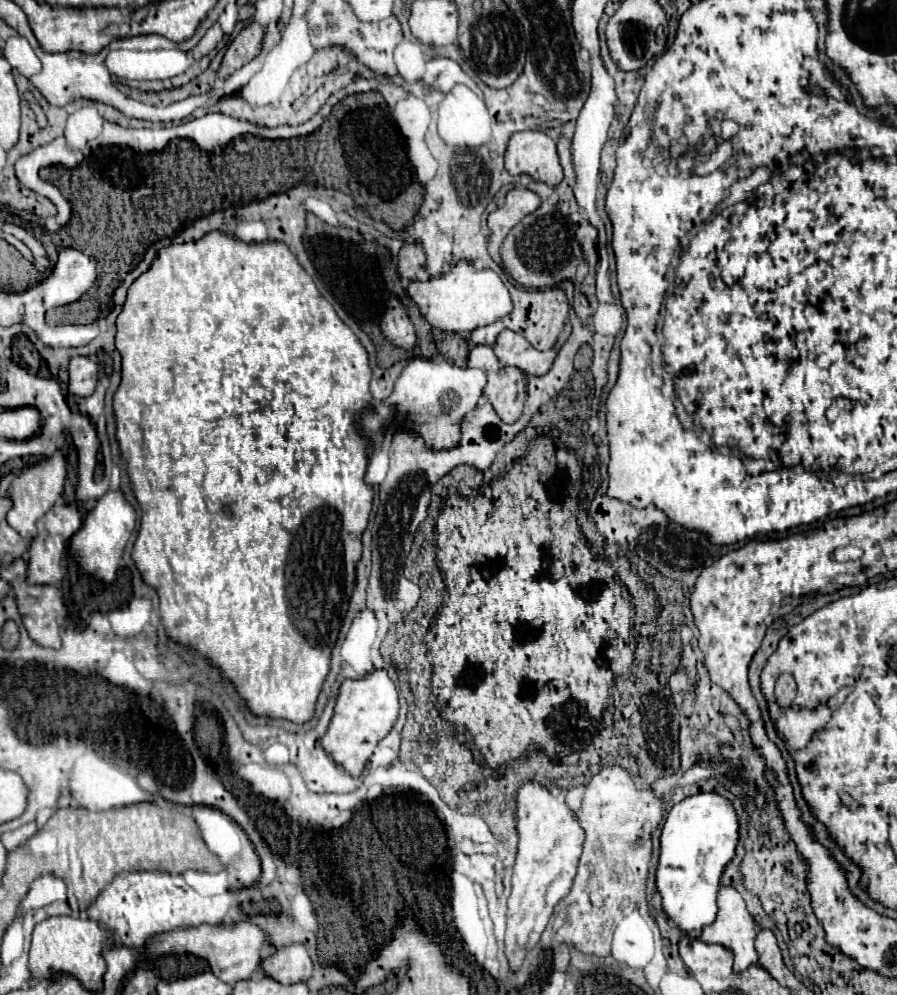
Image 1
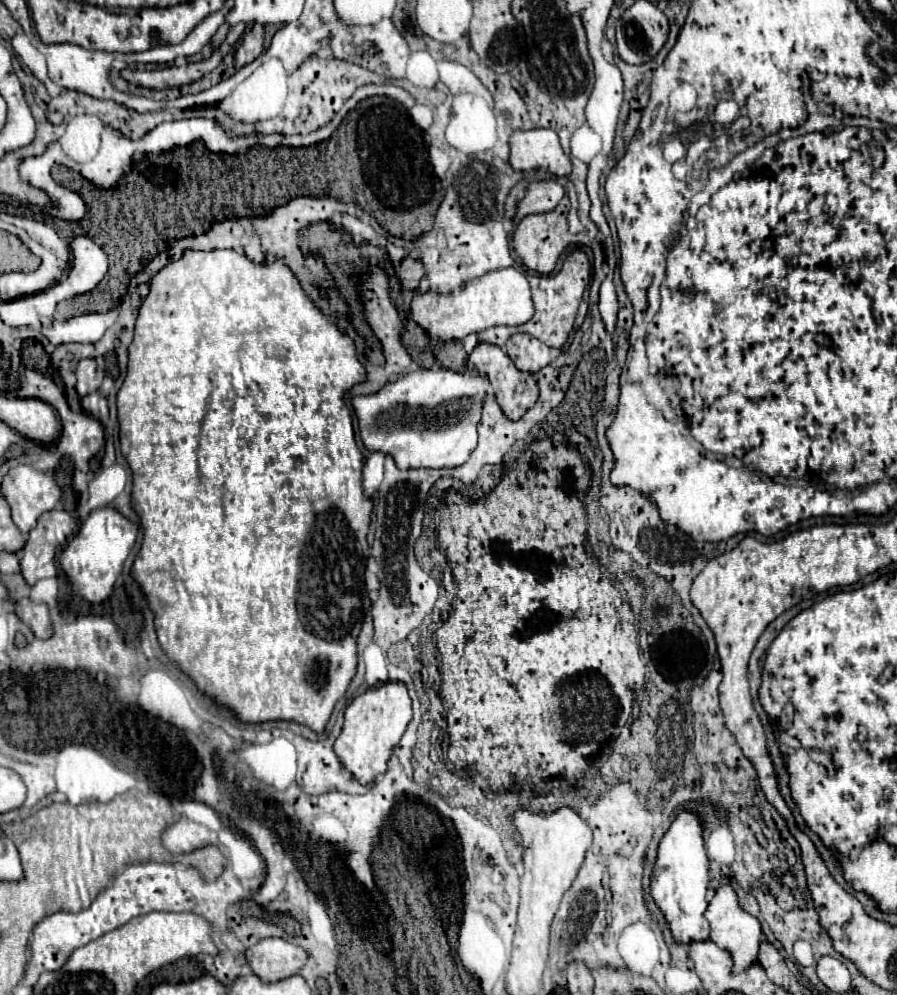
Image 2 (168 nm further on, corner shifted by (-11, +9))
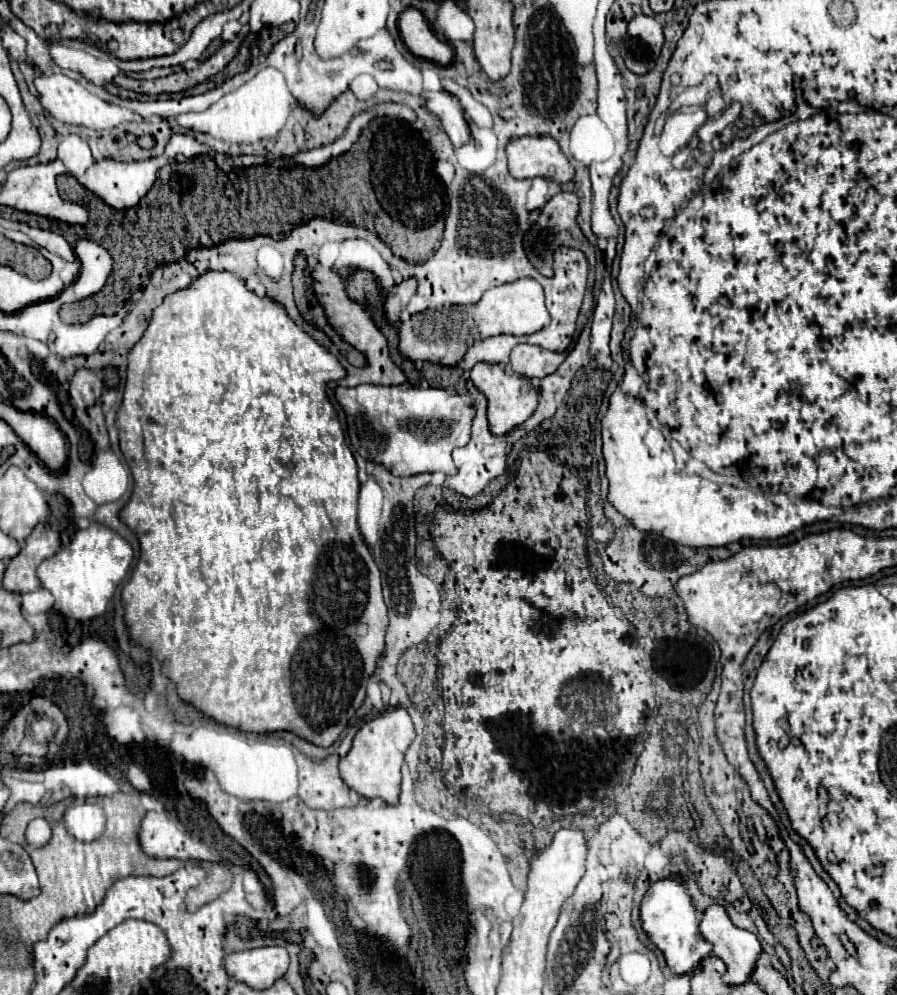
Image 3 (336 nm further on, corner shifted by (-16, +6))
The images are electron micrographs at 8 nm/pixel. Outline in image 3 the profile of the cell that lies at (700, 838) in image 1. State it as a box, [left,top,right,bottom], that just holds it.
[640,875,712,975]

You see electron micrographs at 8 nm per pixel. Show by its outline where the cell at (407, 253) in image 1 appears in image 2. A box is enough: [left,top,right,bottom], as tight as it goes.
[399,260,425,292]

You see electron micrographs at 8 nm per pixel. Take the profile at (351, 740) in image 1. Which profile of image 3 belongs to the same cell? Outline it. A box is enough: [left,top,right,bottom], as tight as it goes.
[340,707,414,803]

